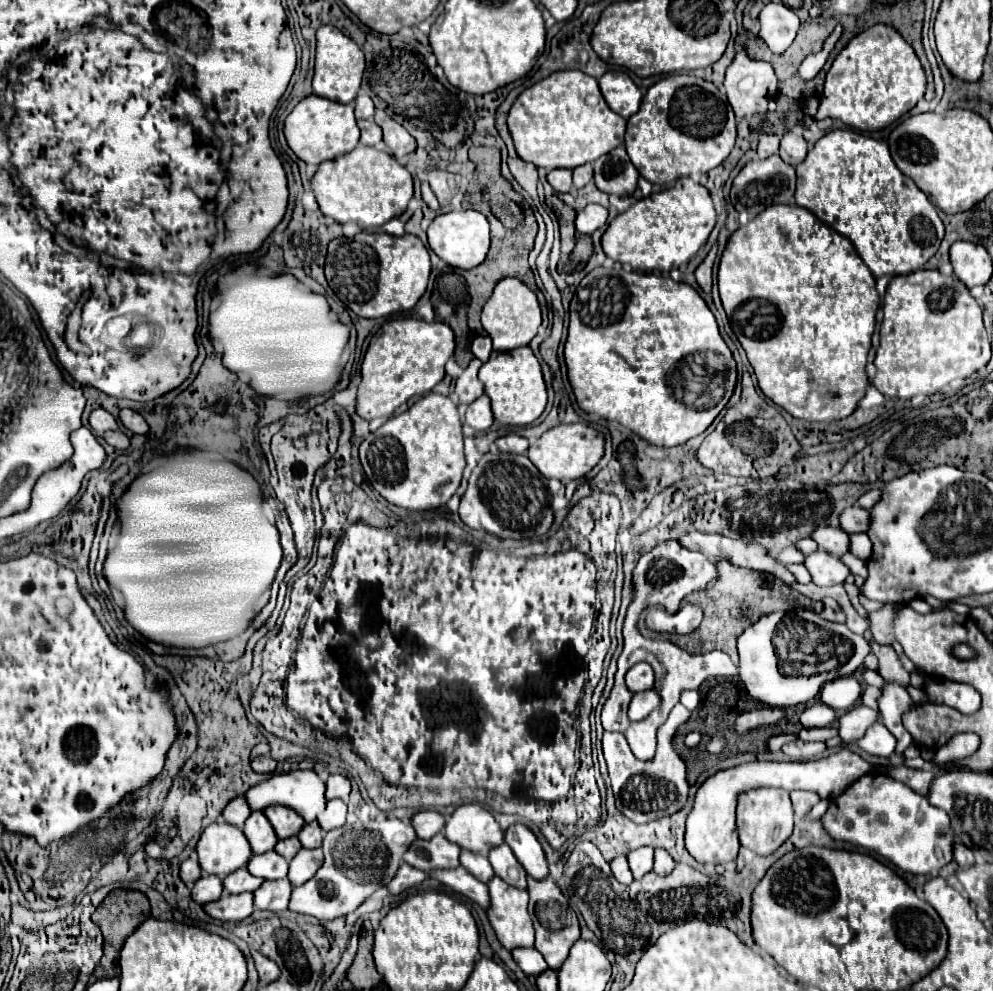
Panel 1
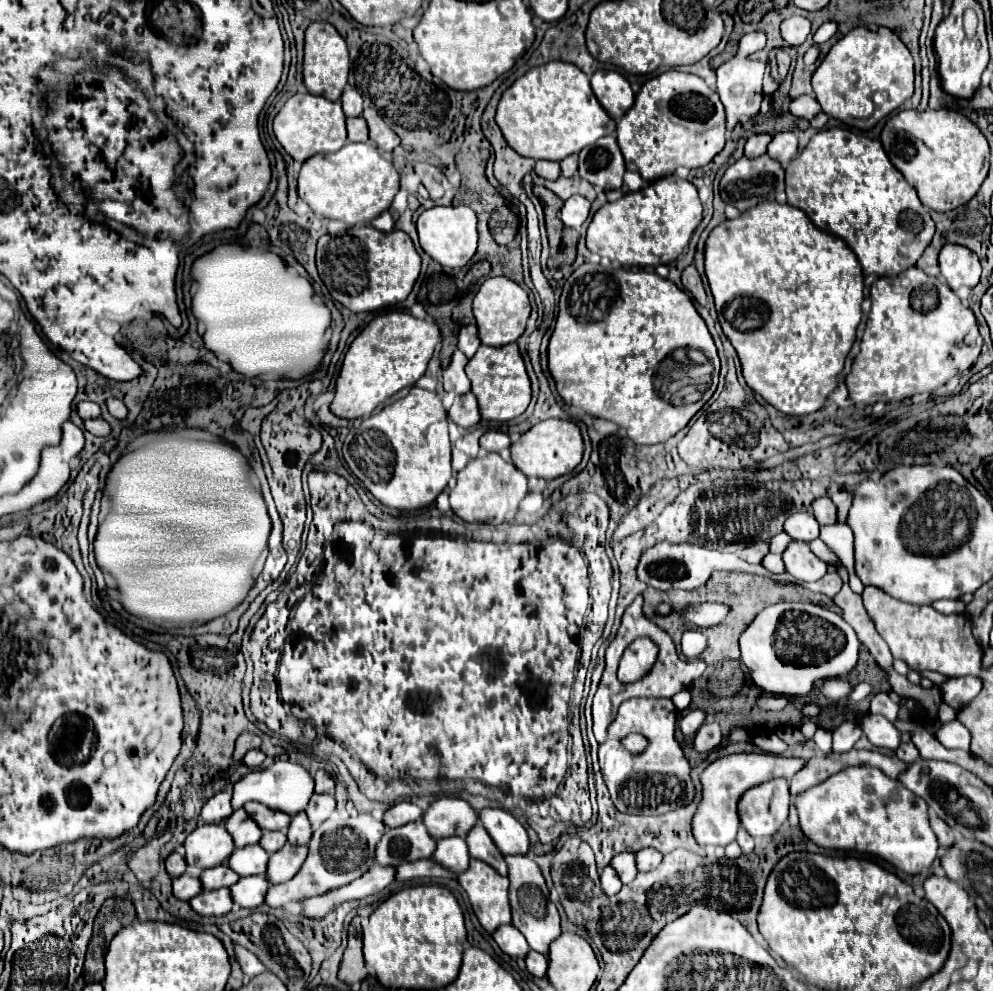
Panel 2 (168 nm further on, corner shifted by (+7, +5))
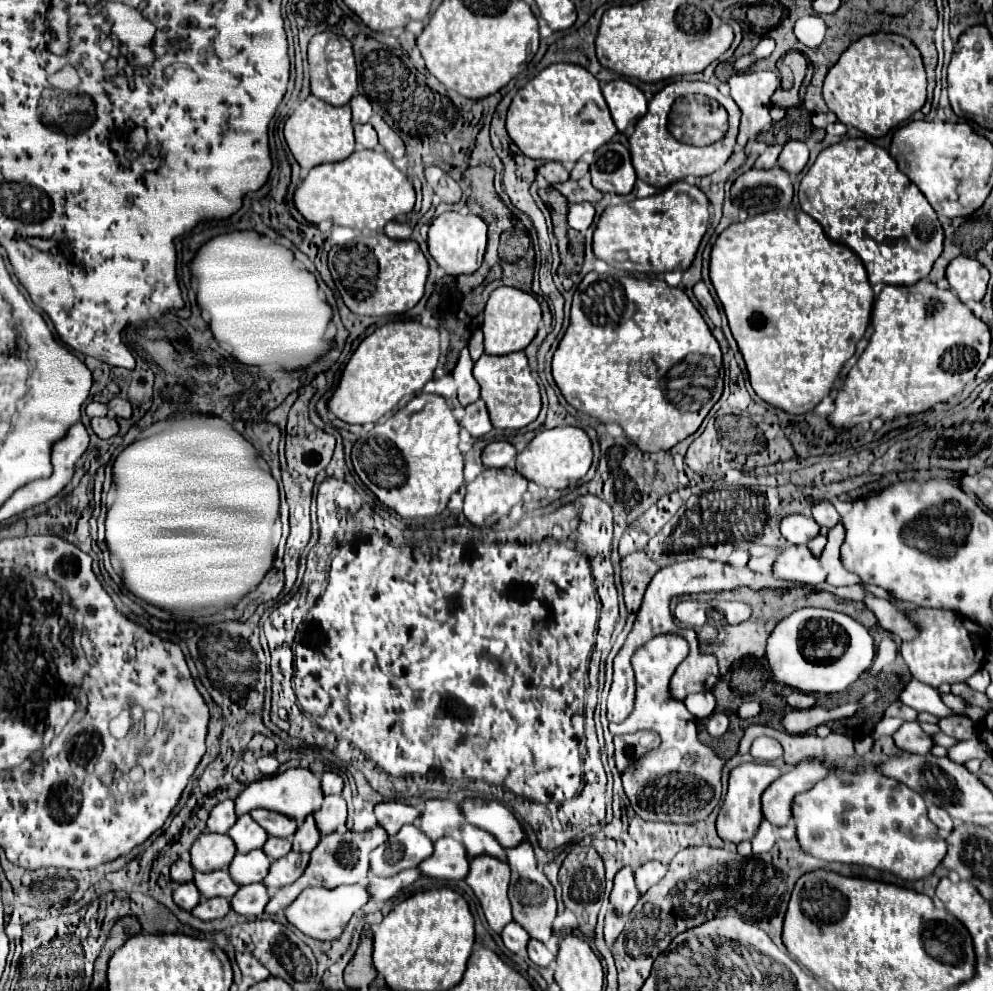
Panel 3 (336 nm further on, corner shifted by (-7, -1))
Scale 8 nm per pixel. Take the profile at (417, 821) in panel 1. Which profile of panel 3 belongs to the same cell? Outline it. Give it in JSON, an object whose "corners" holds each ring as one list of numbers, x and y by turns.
{"corners":[[382,801,374,807,378,825,386,829,388,835,394,835,402,825,414,823,420,817,420,811,416,807,410,807,402,801]]}

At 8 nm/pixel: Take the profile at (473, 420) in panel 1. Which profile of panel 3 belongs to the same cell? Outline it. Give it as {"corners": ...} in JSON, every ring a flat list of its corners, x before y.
{"corners":[[478,399,476,403,466,407,466,415,462,417,460,425,472,435,472,437,486,437,492,431,492,423,488,419,486,403]]}

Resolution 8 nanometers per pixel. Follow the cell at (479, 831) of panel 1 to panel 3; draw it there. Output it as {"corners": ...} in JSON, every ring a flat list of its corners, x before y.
{"corners":[[428,799,416,825,422,829,422,833,426,833,426,837,430,837,430,841,438,841,444,835,450,835,450,831,458,831,462,823,462,811,456,803,444,799]]}

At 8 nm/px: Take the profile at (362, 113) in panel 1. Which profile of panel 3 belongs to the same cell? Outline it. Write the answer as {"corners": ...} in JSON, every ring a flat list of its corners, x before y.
{"corners":[[352,97,350,101,350,107,352,107,352,121,354,123,368,123,370,115,372,115,372,105,368,103,366,97]]}

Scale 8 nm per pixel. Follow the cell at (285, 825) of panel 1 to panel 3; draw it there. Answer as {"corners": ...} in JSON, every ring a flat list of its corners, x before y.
{"corners":[[254,809,252,813,252,819,264,827,264,831,272,837,292,837,294,831,296,831,296,821,286,817,286,815,280,815,276,811,266,811,266,809]]}

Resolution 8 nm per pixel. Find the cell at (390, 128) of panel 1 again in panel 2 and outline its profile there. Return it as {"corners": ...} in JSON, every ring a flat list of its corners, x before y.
{"corners":[[364,109,362,117,366,119,368,123,368,129,370,129,370,139,382,149,382,151,388,151,392,153,394,147,400,145,400,137,382,121,382,117,374,111,374,109]]}

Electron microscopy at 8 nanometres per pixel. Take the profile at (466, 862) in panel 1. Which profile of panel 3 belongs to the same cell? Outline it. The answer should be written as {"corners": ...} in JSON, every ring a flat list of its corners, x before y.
{"corners":[[442,837,434,843,434,853,418,865,420,873,436,879,464,879,468,873,468,855,460,841]]}

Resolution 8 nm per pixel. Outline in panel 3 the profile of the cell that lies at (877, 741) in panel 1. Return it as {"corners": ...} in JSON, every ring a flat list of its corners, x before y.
{"corners":[[904,723,892,737,896,745,908,753,930,753,934,747,932,737,922,731,920,723]]}

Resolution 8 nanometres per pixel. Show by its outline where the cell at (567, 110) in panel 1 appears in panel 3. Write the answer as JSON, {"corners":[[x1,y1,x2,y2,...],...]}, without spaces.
{"corners":[[554,63,542,69,516,93,508,109,506,131,526,157,542,159,542,161,560,161,560,163,576,163,584,153,596,151,600,145,608,143,618,133,610,117,608,105,604,103,598,79,586,69,572,63]]}

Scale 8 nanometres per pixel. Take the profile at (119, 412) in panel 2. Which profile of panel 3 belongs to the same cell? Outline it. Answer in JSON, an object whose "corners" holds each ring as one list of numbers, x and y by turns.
{"corners":[[110,399,108,401,108,409,116,415,116,417,124,417,124,419,128,419,130,415,132,415,132,407,130,407,130,403,126,401,126,399]]}

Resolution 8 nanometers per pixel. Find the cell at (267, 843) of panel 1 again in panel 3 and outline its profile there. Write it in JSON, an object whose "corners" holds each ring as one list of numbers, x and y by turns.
{"corners":[[250,815,238,817,234,827,228,831,228,835,236,843,238,853,248,853,252,849,262,849,262,845,268,839,268,833]]}

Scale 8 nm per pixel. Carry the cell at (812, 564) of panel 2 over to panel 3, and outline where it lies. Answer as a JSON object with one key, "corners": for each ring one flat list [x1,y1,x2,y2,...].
{"corners":[[790,545,774,561,772,573,776,579,794,581,802,585,818,585,826,581,826,573,818,563,818,557,810,553,806,545]]}

